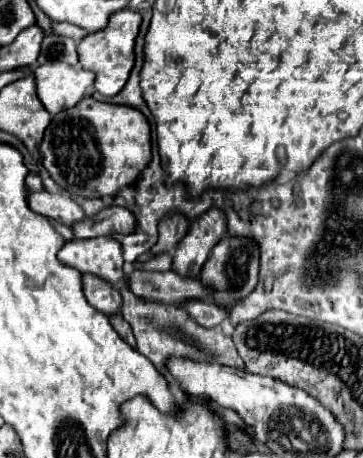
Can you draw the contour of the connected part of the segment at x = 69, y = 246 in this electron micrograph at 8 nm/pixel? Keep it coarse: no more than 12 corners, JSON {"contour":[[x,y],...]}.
{"contour":[[111,236],[73,238],[57,256],[111,284],[125,278],[121,244]]}

